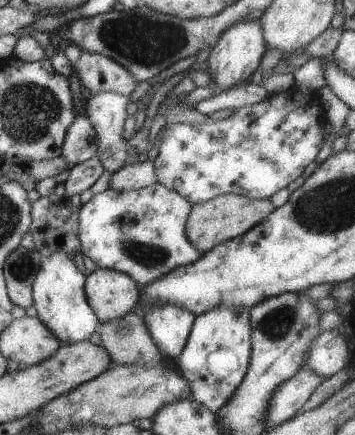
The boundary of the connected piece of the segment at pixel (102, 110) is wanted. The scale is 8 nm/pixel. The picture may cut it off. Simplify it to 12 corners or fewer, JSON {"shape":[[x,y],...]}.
{"shape":[[84,94],[84,113],[98,138],[96,156],[112,174],[128,142],[127,95]]}

